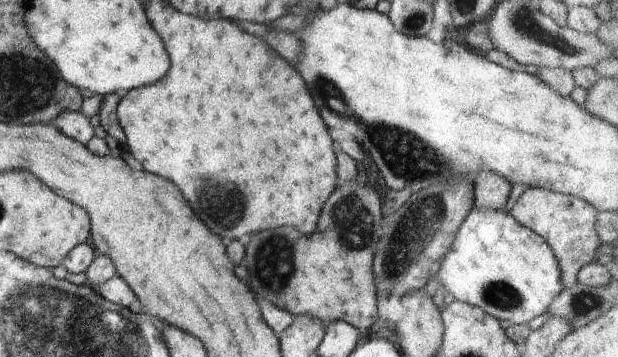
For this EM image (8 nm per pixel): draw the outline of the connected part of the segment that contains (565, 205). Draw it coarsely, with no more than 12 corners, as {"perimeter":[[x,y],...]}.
{"perimeter":[[527,188],[510,213],[550,245],[564,288],[595,261],[597,211]]}

